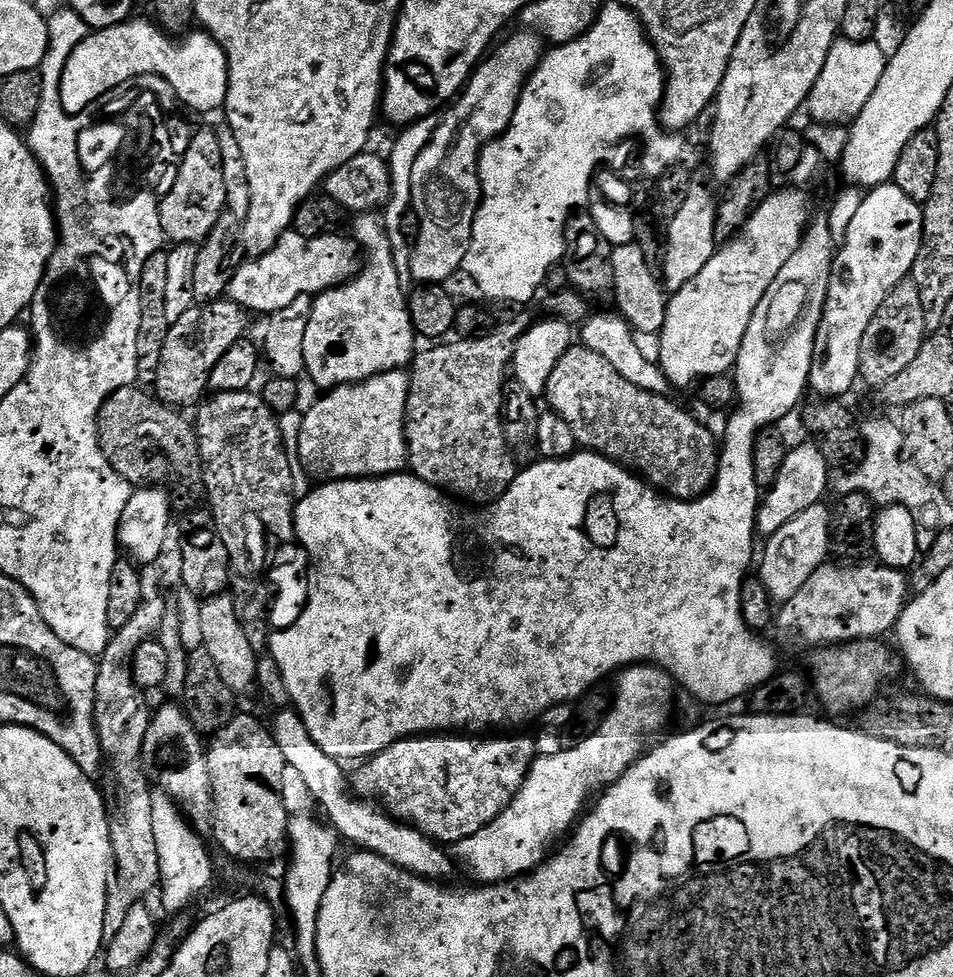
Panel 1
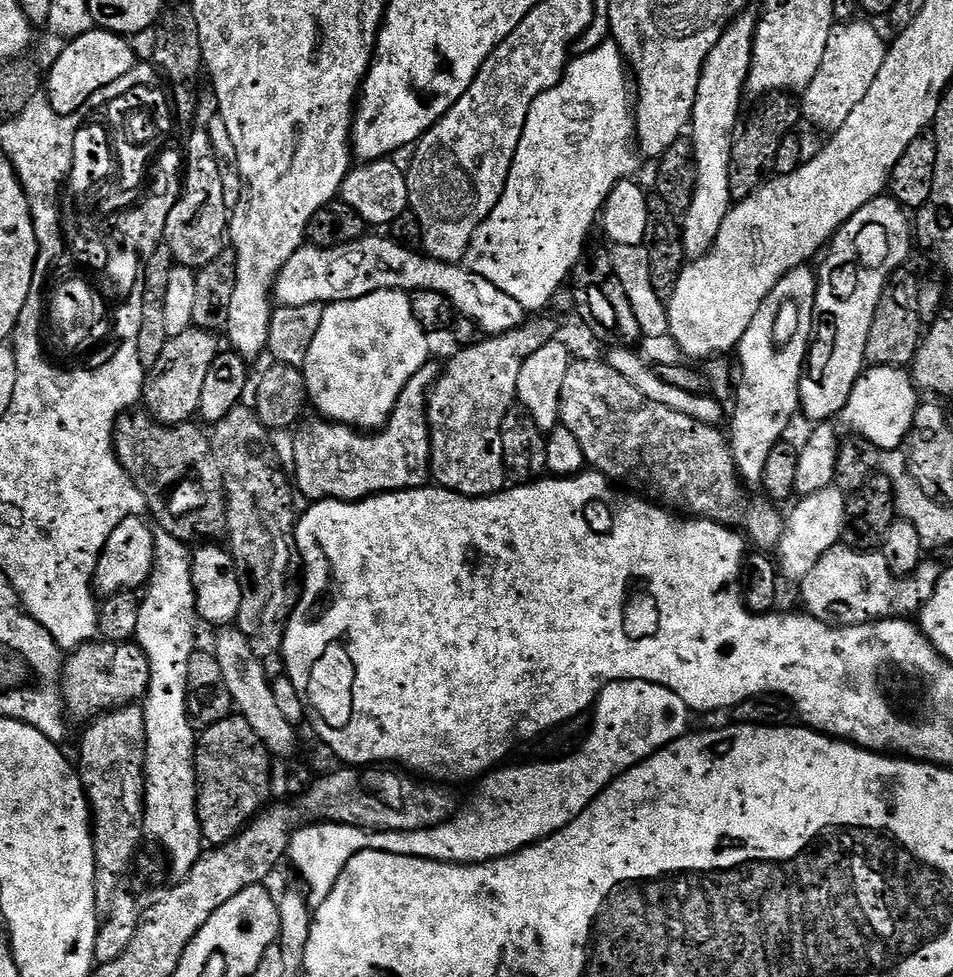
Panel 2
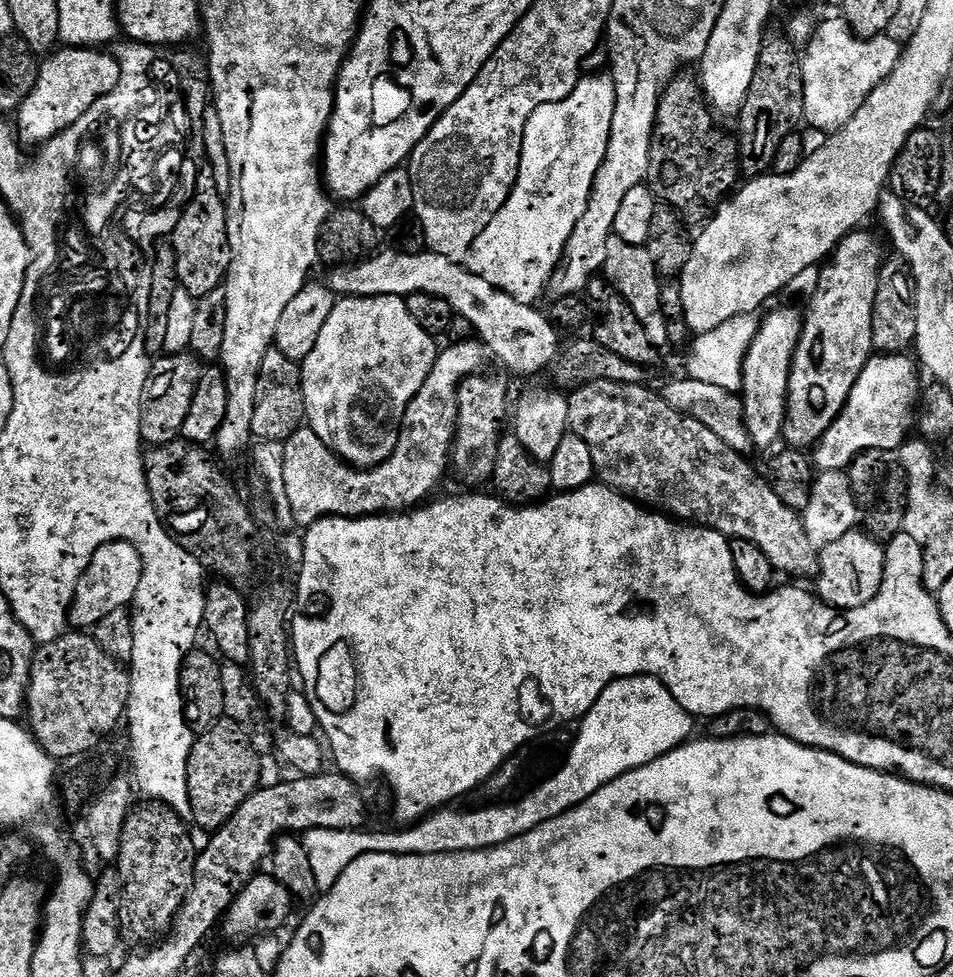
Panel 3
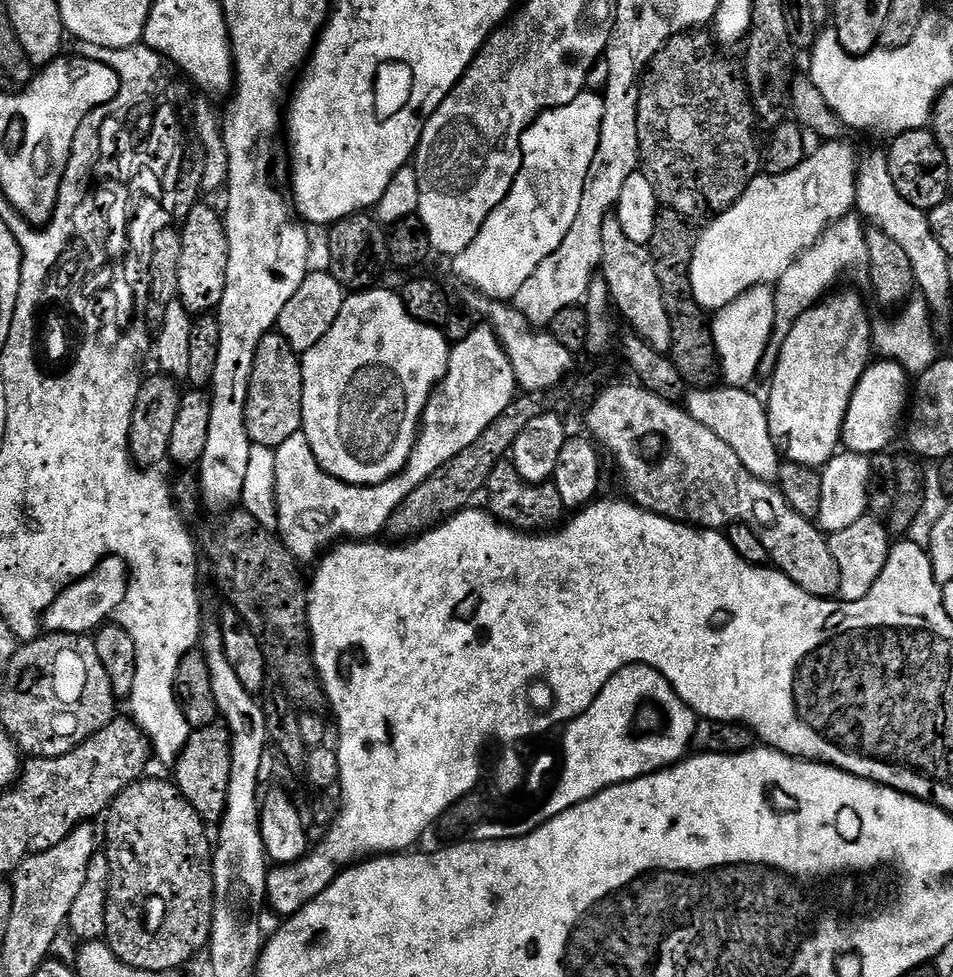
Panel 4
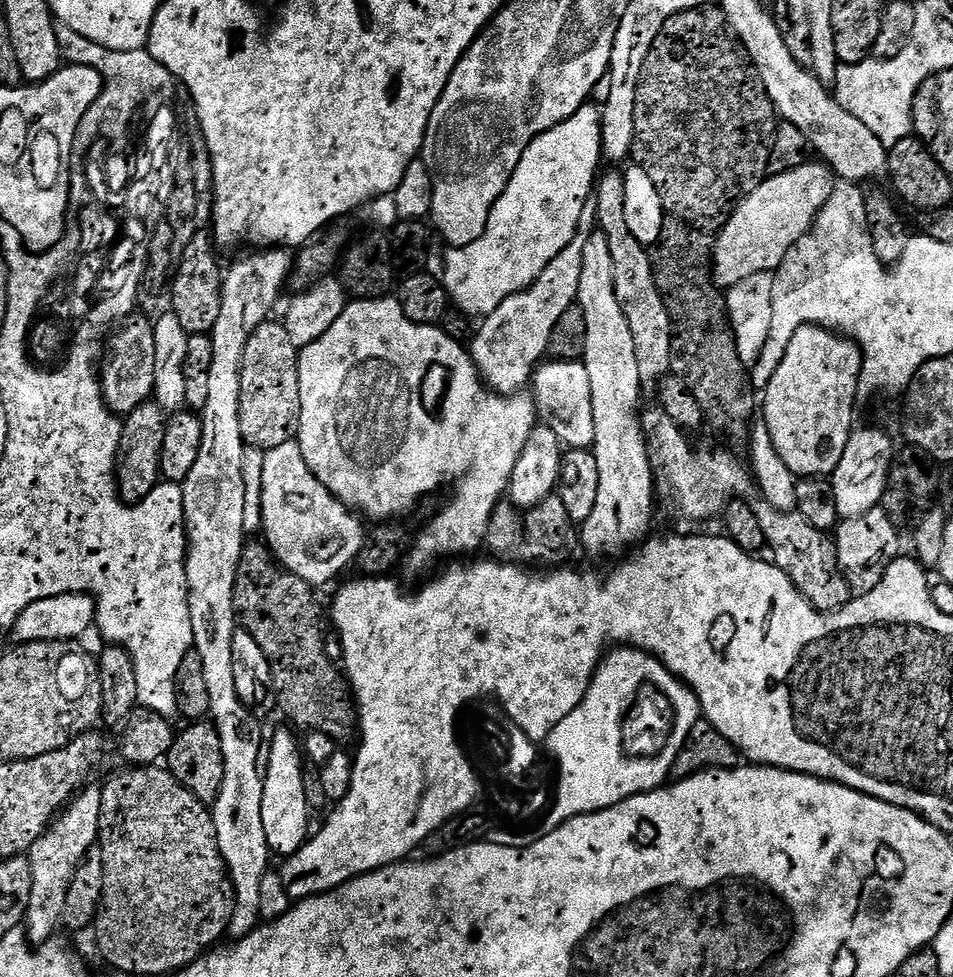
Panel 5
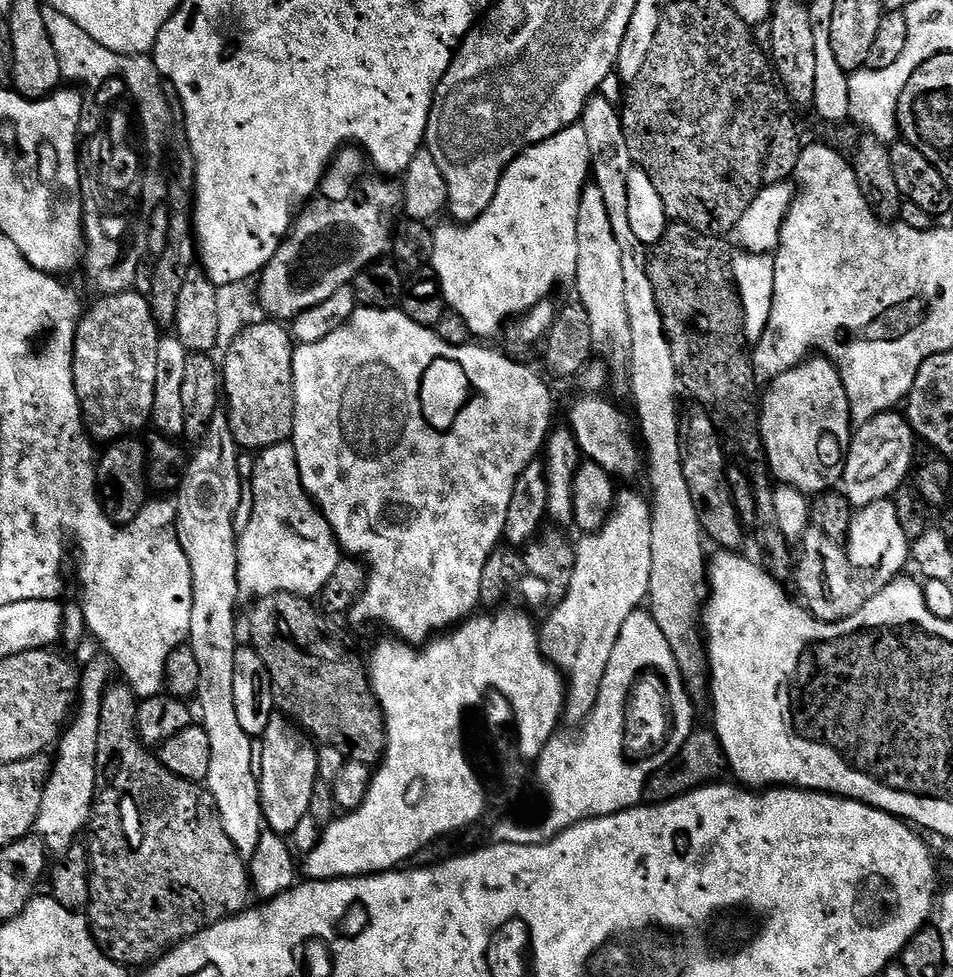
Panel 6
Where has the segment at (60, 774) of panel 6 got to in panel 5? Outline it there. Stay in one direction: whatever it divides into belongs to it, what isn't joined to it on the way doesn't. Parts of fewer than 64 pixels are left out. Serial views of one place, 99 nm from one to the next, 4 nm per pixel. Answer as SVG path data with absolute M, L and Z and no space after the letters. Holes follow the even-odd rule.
M85 787L72 797L72 803L52 822L51 828L43 832L26 853L30 864L30 898L26 917L26 936L33 945L39 946L53 939L52 932L61 927L66 906L66 890L74 878L74 870L86 858L91 848L97 847L100 835L100 815L96 812L96 799L100 788Z

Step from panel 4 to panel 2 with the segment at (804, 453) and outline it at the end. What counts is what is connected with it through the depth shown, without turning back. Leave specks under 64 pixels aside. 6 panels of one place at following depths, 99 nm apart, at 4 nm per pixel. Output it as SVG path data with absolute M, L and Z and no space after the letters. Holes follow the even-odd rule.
M891 195L874 197L858 214L854 214L836 231L830 241L832 253L818 268L816 301L812 315L812 343L808 345L808 356L804 359L804 373L800 375L800 412L808 415L812 422L828 422L839 417L856 385L856 379L865 371L866 338L870 338L870 326L878 310L889 276L905 267L908 255L914 248L914 228L909 213L903 204Z

